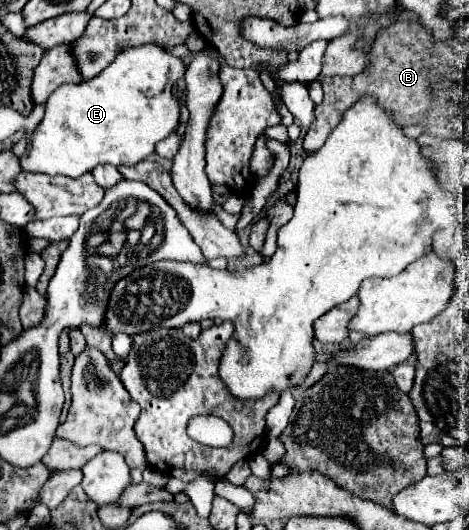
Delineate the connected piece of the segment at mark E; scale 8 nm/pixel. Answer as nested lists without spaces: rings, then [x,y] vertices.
[[[156,43],[126,47],[116,59],[96,77],[78,85],[62,85],[46,103],[44,121],[38,125],[30,143],[20,157],[22,171],[80,177],[96,165],[136,165],[154,153],[156,143],[166,139],[178,125],[180,97],[174,95],[174,85],[184,77],[184,61]]]

